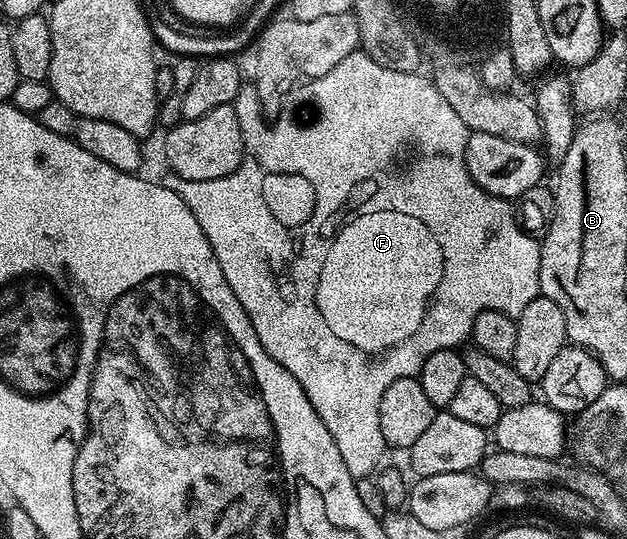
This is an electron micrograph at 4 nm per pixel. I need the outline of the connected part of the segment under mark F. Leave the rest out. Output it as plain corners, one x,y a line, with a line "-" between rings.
356,51
345,55
345,59
341,59
341,63
337,63
337,67
333,67
333,71
328,71
325,75
321,75
317,79
298,86
297,92
294,94
294,97
296,96
295,105
289,106
288,109
286,106
272,120
276,120
272,125
267,122
270,120
263,112
263,105
259,102
259,95
255,90
254,84
244,84
233,102
237,123
241,123
241,135
243,136
243,158
237,167
237,171
233,171
221,179
205,179
204,181
182,181
180,177
170,171
164,172
164,177
161,177
161,184
169,191
181,195
185,207
189,207
189,211
193,211
193,215
197,218
197,223
201,223
201,231
205,231
205,239
209,239
209,247
213,247
213,255
217,259
217,263
221,263
221,271
225,271
225,283
229,283
229,287
233,287
233,295
237,295
237,303
241,303
241,307
245,307
245,311
249,315
249,323
253,323
253,331
257,331
257,339
261,339
261,347
265,347
267,354
277,363
281,363
281,367
285,367
285,371
289,371
289,375
293,375
293,379
297,379
297,383
301,383
309,403
313,403
313,411
317,411
317,415
321,415
321,423
325,423
325,427
329,427
329,435
333,435
333,443
337,443
337,451
341,451
344,455
351,455
351,453
379,453
381,451
384,452
388,448
385,439
381,435
381,395
385,395
385,387
389,387
389,383
393,383
402,377
418,378
425,359
429,359
429,355
433,351
459,349
464,344
462,341
468,340
471,337
471,328
477,319
477,315
481,315
481,311
492,309
517,319
521,315
521,311
525,311
525,307
529,307
529,303
533,303
533,299
540,296
540,242
532,234
527,233
520,227
516,206
508,198
490,197
484,189
477,187
477,183
473,183
473,179
465,167
464,147
466,145
468,127
461,119
455,117
453,109
449,107
448,100
441,96
436,96
433,98
435,100
433,102
429,98
431,81
428,76
427,78
423,76
422,72
402,73
401,71
393,71
389,67
381,67
381,63
377,63
369,54

